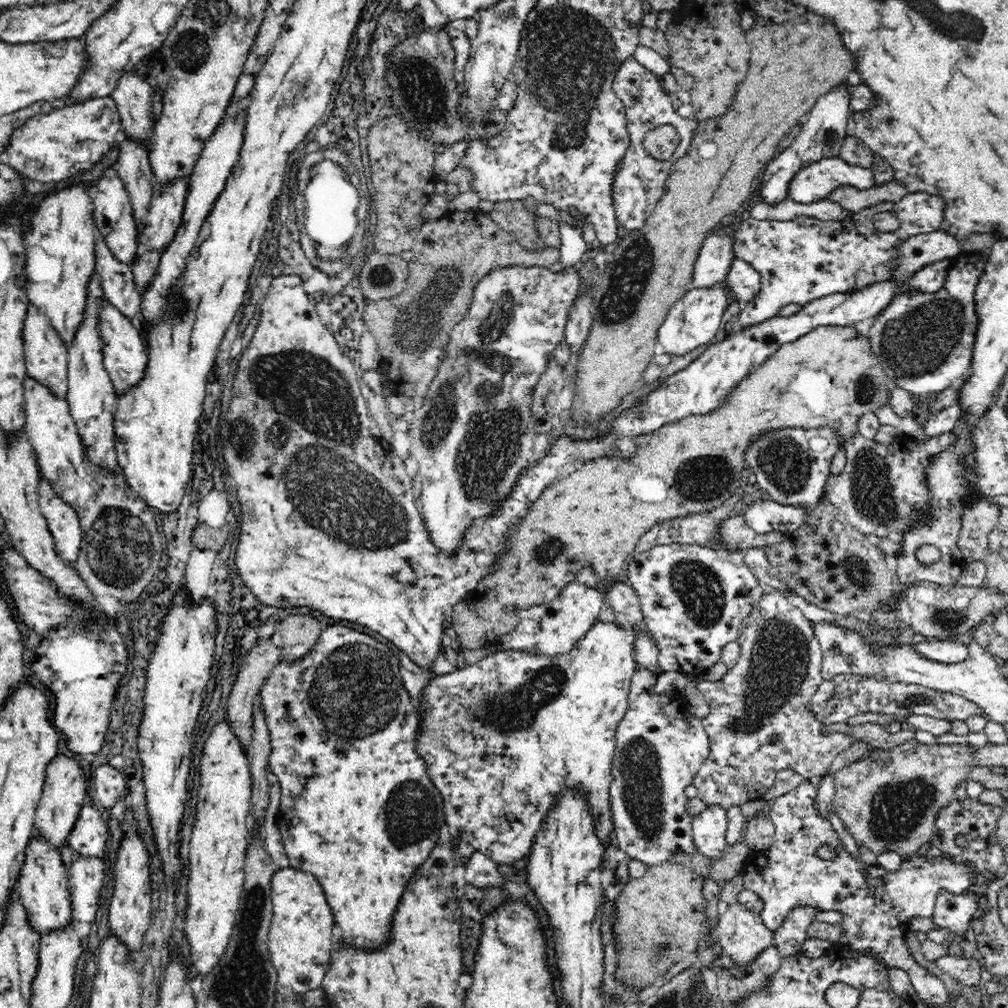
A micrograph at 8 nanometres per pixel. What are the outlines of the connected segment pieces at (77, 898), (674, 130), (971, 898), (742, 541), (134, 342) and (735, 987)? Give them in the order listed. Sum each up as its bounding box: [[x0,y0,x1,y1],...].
[[68,858,104,924],[640,124,680,161],[932,888,986,936],[710,514,785,554],[95,298,147,393],[712,946,780,1006]]

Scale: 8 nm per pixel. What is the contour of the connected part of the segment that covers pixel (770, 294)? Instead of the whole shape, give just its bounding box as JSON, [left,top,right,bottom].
[712,192,942,327]

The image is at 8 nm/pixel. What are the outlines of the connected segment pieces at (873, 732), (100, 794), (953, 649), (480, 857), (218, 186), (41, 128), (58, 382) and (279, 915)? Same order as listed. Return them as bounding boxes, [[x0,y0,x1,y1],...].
[[828,722,915,750],[92,766,127,809],[912,639,968,665],[465,853,506,890],[139,95,249,320],[4,95,123,185],[22,303,67,396],[268,866,334,994]]

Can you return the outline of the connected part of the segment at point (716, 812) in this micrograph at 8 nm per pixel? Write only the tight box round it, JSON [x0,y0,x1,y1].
[691,803,727,857]

